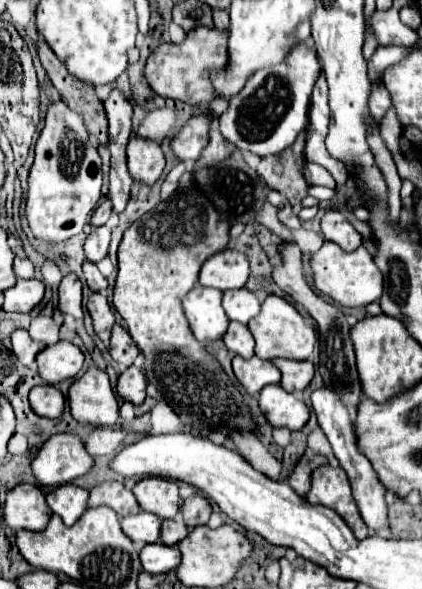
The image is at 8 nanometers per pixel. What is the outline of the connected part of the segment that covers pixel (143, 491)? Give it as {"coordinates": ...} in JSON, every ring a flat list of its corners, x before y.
{"coordinates":[[143,478,133,486,133,494,139,502,139,506,145,512,157,514,159,518,175,518,175,514,179,512,179,488,177,482,167,480,167,478]]}

